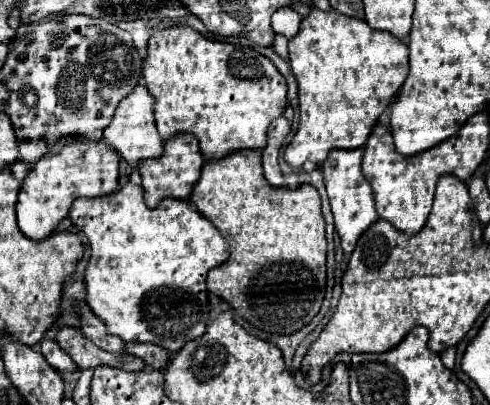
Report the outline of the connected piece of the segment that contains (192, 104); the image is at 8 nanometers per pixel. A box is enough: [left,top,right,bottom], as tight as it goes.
[142,28,286,160]

